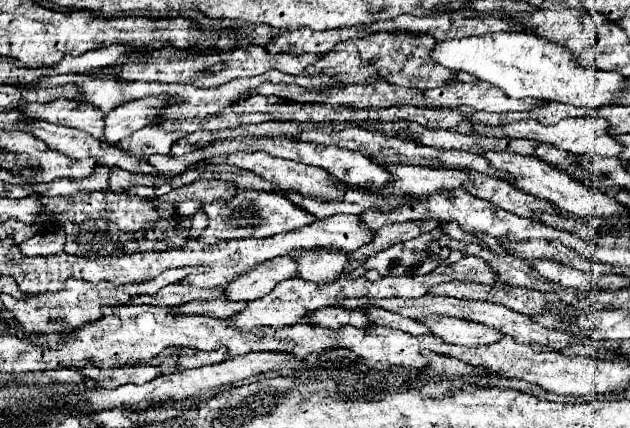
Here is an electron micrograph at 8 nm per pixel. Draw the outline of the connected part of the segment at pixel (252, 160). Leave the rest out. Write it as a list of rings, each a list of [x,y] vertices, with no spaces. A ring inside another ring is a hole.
[[[235,152],[229,156],[217,156],[213,160],[209,160],[213,164],[231,164],[243,170],[251,170],[257,176],[275,182],[279,188],[283,190],[297,190],[301,194],[309,194],[321,200],[335,200],[341,198],[345,194],[345,186],[337,186],[335,180],[331,178],[331,174],[323,174],[323,170],[319,170],[317,166],[303,166],[301,162],[291,162],[291,160],[283,160],[283,158],[275,158],[263,152]]]

